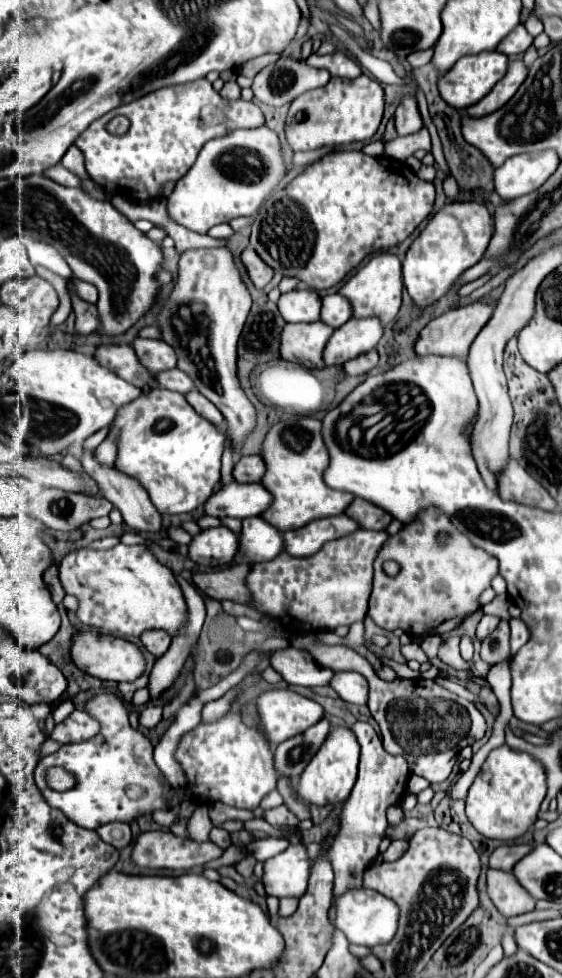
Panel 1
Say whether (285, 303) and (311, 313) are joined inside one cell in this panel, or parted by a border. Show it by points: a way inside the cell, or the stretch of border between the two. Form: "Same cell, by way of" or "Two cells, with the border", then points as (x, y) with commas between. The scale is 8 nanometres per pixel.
Same cell, by way of (307, 317)

